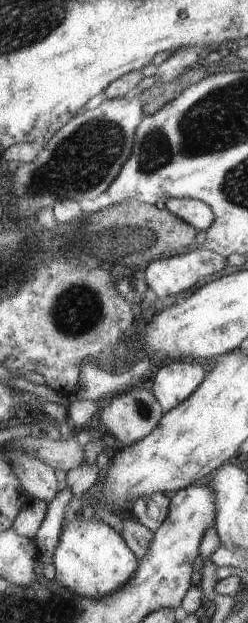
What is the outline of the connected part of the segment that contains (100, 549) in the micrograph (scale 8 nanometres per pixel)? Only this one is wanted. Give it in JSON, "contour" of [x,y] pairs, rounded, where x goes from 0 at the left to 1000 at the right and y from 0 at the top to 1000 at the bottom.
{"contour":[[[319,823],[294,833],[258,833],[250,852],[238,857],[234,873],[218,884],[210,900],[226,910],[230,936],[286,945],[294,952],[310,952],[319,958],[367,961],[415,961],[448,952],[464,952],[472,945],[496,945],[496,939],[512,939],[544,920],[560,917],[560,896],[544,891],[540,883],[512,875],[508,864],[480,856],[480,851],[456,849],[419,831],[375,823]]]}

